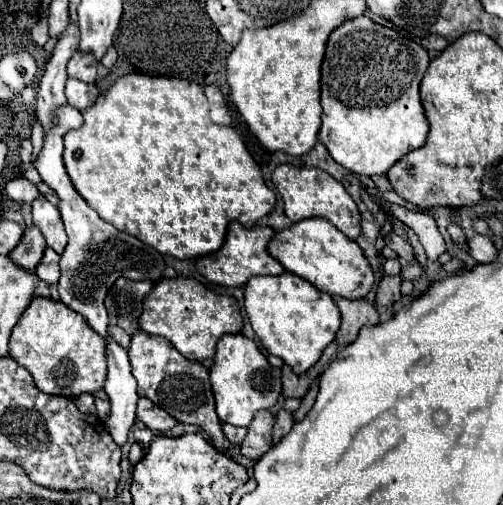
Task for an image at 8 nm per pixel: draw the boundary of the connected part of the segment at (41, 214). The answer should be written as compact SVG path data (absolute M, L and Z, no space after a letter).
M39 195L31 207L33 207L33 225L41 229L47 245L61 255L67 245L67 233L59 209L51 205L43 195Z

